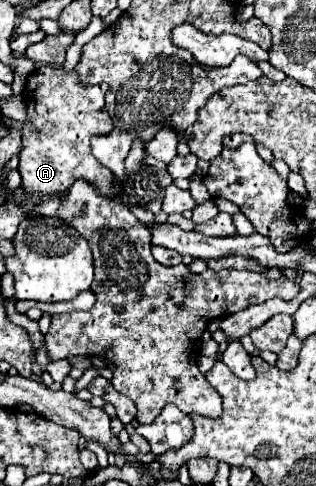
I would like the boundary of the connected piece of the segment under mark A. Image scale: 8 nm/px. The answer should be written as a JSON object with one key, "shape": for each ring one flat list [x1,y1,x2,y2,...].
{"shape":[[38,67,28,77,26,111,30,123,22,127,18,171,22,175,22,187,30,193,30,197,40,199,42,195,64,195,66,189,72,187,74,179,80,177,96,183,96,189,102,195,114,193,112,173,102,167,90,151,90,137,104,135,112,129,112,119,104,103,106,91,106,83,82,85,74,71,66,73,64,69,54,67]]}

